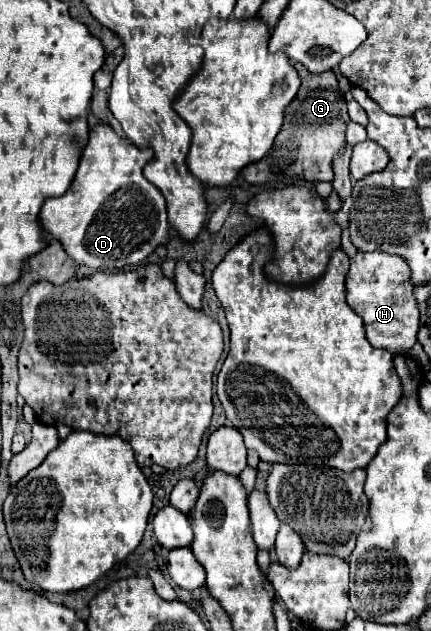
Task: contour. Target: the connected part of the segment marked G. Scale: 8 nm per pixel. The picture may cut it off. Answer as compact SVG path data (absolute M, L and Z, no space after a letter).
M294 64L294 68L300 74L302 86L284 112L284 124L268 156L240 172L240 176L250 184L268 184L272 180L286 182L292 178L302 178L312 186L318 182L332 182L334 156L340 150L346 150L346 124L350 118L346 112L346 98L338 88L336 74L332 70L324 74L312 74L302 64Z

